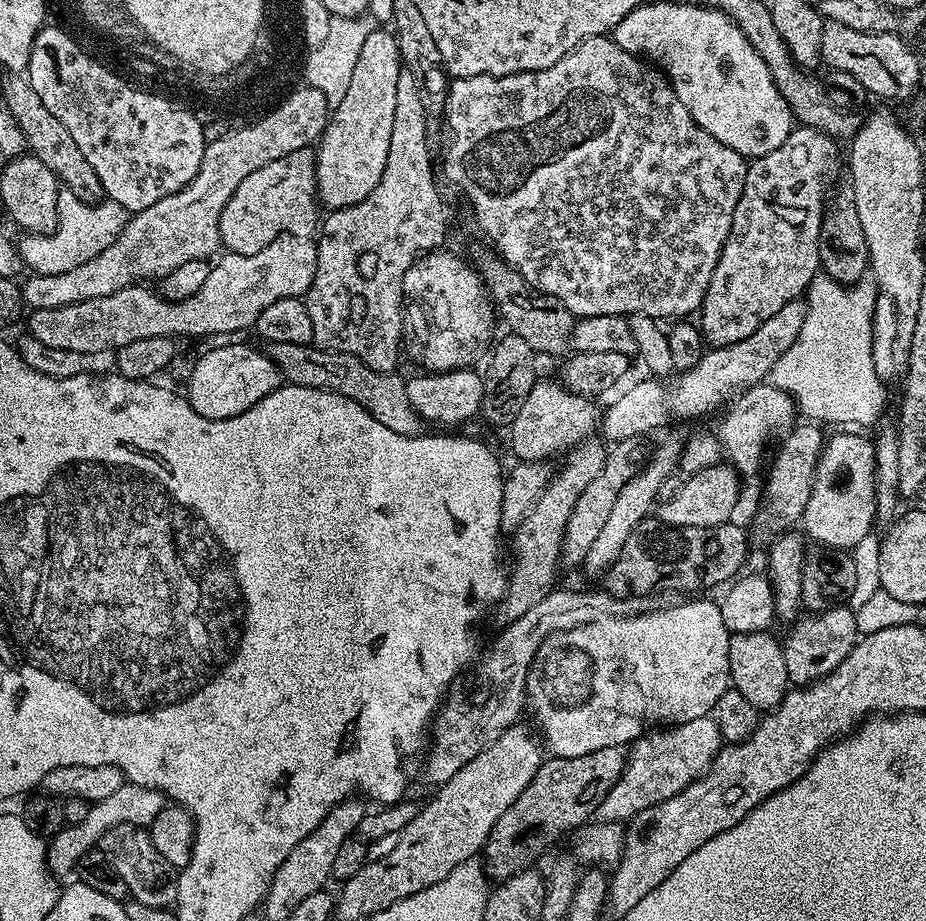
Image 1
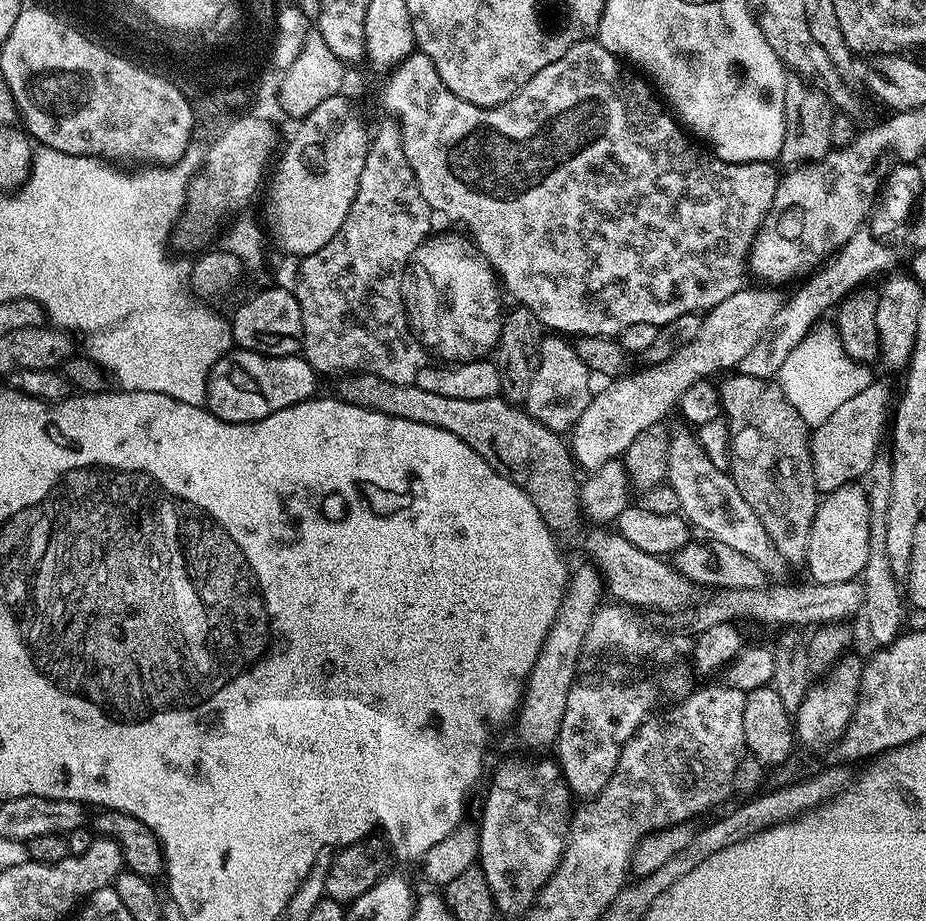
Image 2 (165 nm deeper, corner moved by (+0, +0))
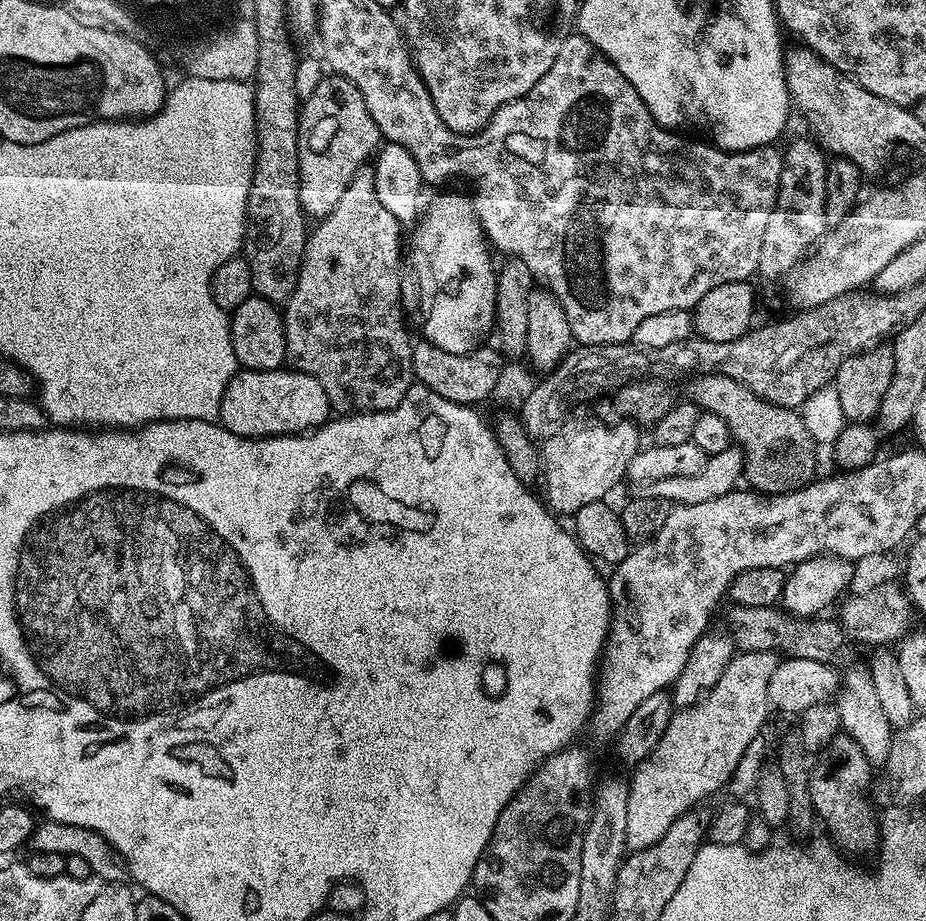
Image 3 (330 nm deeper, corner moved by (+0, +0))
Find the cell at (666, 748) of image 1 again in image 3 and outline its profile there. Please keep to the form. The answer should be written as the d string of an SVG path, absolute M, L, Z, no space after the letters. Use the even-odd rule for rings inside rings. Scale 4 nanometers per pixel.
M740 652L733 655L730 666L726 666L726 670L722 674L722 678L718 678L718 682L714 682L714 686L706 695L702 697L698 703L692 705L691 708L685 708L679 714L673 715L672 720L668 723L668 728L662 734L660 745L651 752L648 757L639 764L635 765L633 776L630 776L630 787L628 790L628 825L626 826L626 834L628 835L628 848L635 850L637 848L645 848L646 846L654 846L654 842L658 842L658 838L662 838L662 834L666 834L666 830L670 830L670 826L674 826L674 822L678 822L678 818L682 818L687 812L693 811L703 800L711 798L715 792L720 792L723 788L727 789L732 783L732 775L740 762L742 756L746 754L746 750L750 746L750 742L754 742L754 738L761 735L765 731L764 723L768 720L768 712L770 713L770 705L768 702L768 683L774 674L774 670L778 665L778 656L774 652Z

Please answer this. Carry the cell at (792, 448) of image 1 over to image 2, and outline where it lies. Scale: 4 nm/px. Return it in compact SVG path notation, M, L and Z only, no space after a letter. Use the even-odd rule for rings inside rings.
M873 382L866 386L866 390L858 390L854 398L842 402L842 406L838 406L838 410L834 410L826 422L815 425L810 432L810 454L817 493L827 494L867 477L870 462L881 455L880 443L883 440L885 443L889 424L888 388L884 384Z

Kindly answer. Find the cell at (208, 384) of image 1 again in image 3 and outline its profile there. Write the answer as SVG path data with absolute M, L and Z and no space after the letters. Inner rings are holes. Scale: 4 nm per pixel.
M287 366L274 370L246 368L230 378L220 403L219 423L236 436L295 436L328 423L330 405L322 382Z

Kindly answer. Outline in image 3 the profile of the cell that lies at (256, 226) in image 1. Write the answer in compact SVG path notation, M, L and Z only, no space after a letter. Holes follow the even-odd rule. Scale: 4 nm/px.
M335 74L325 75L314 94L303 97L298 112L298 170L300 171L300 204L309 217L327 218L338 206L354 174L381 147L382 137L374 118L358 94L358 86Z

